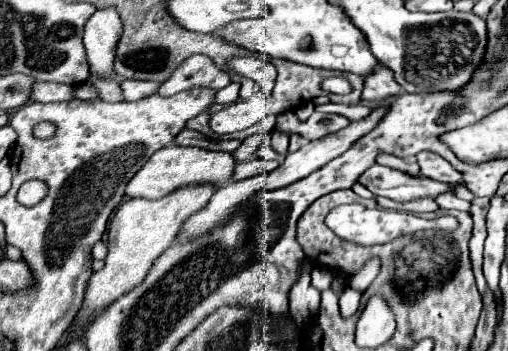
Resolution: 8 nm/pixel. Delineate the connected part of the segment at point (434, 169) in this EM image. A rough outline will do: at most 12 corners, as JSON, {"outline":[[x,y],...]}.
{"outline":[[419,152],[421,174],[459,182],[461,174],[435,152]]}

